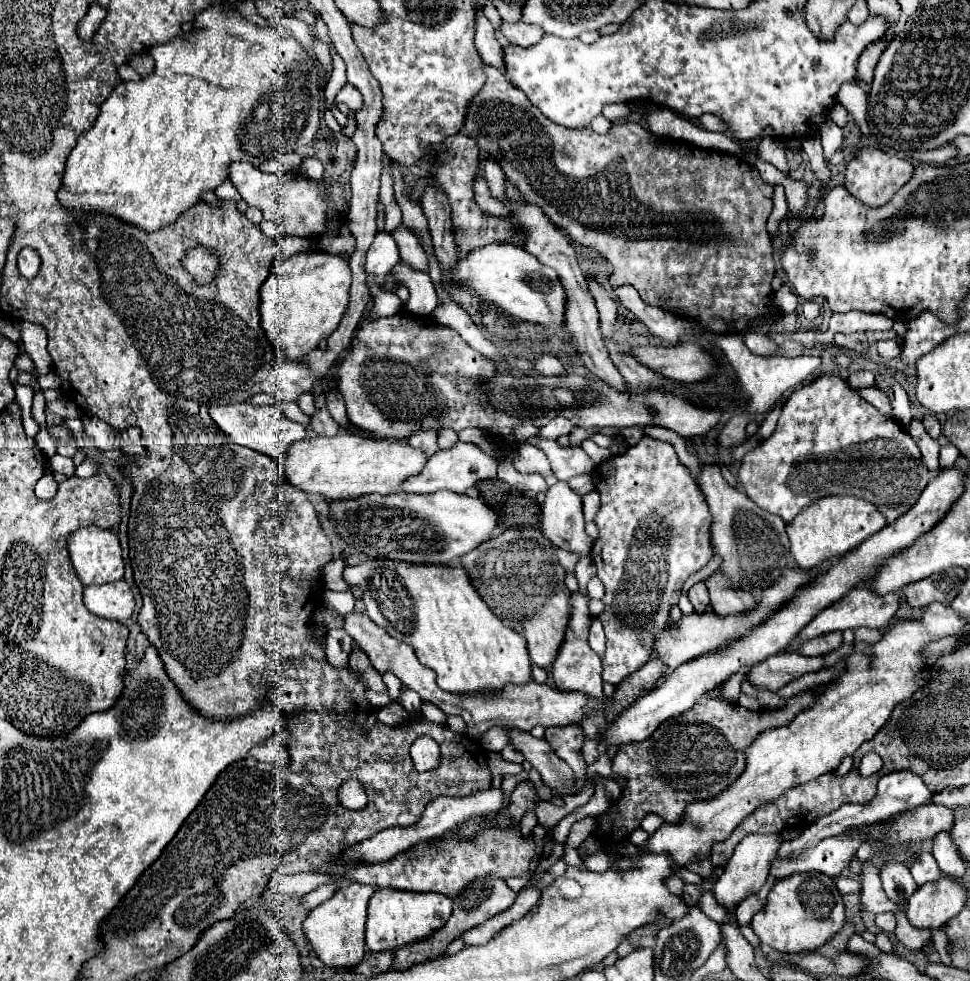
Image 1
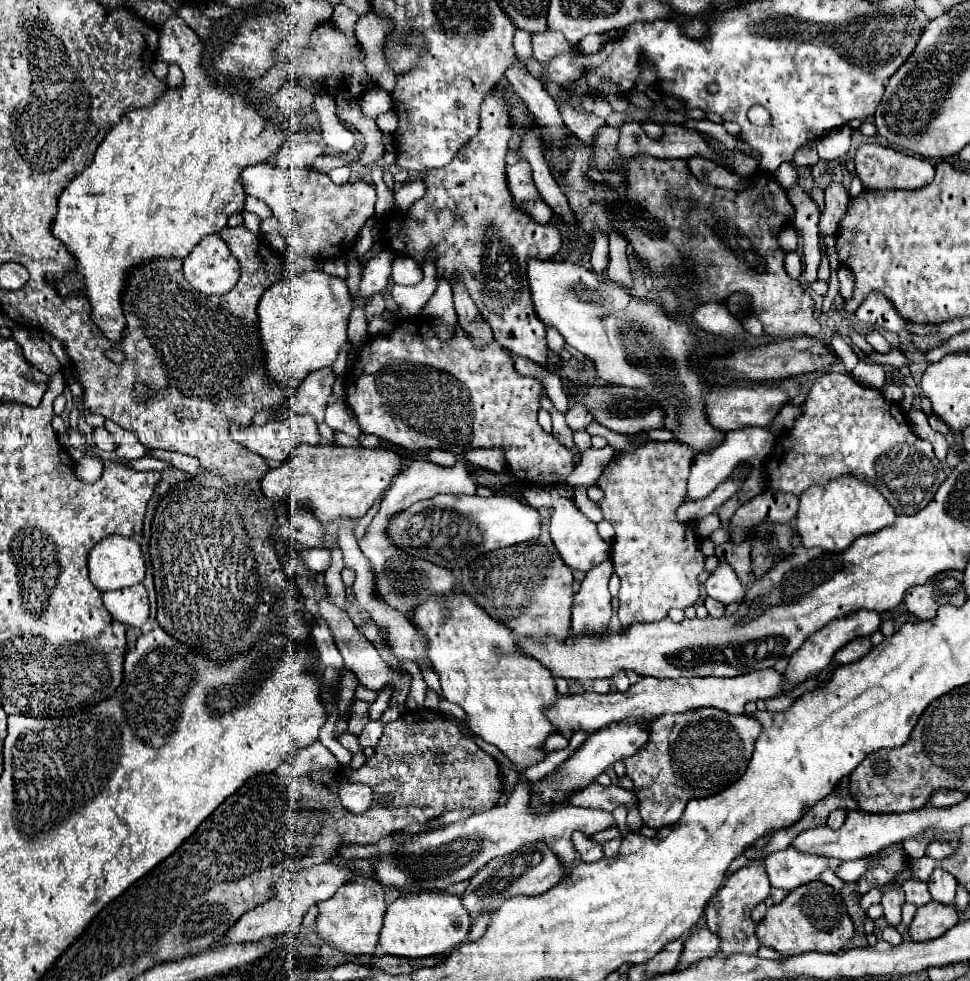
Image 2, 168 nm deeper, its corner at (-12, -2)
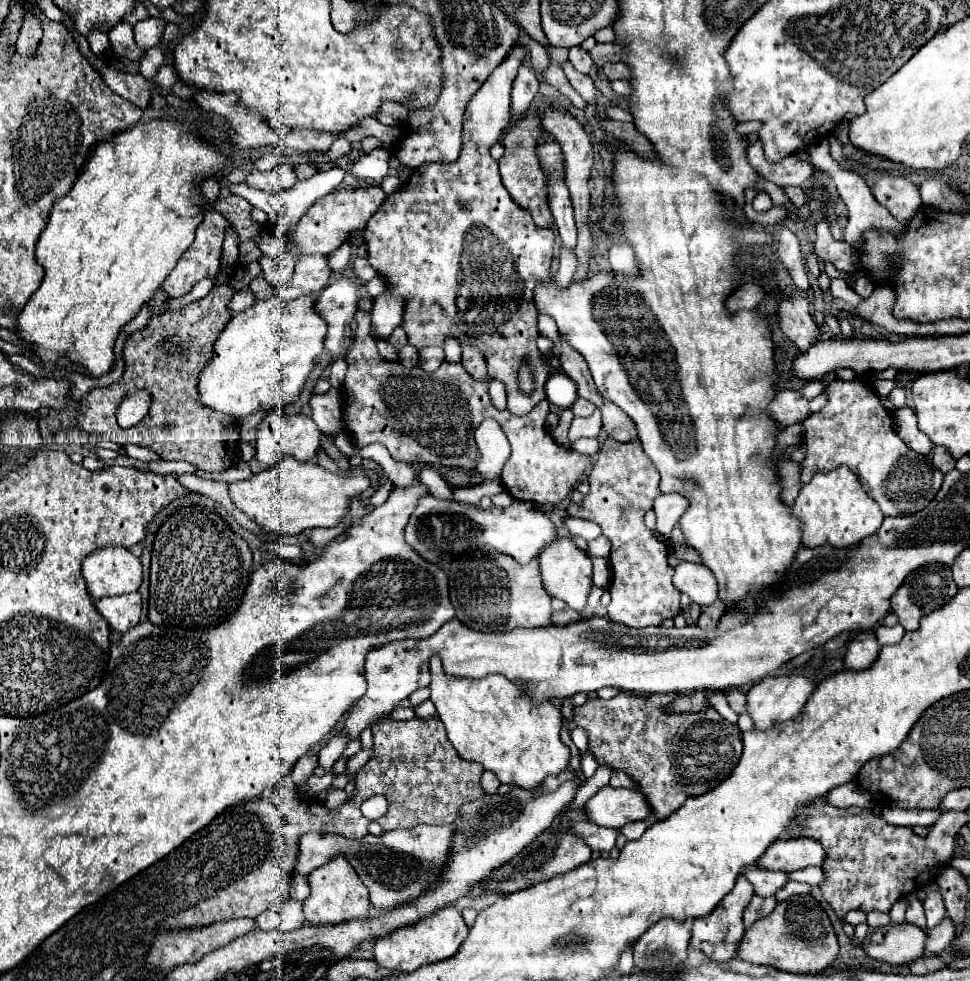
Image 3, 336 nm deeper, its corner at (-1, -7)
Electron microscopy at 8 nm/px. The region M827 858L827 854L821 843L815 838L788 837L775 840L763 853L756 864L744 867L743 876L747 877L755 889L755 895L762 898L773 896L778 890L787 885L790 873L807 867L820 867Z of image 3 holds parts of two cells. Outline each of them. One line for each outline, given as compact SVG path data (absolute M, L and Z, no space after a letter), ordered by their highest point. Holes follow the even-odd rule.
M788 837L775 840L756 865L791 873L807 867L820 867L826 858L823 846L815 838Z
M756 864L744 867L743 876L747 877L755 889L755 895L762 898L773 896L778 890L787 885L790 873L781 870L768 870Z

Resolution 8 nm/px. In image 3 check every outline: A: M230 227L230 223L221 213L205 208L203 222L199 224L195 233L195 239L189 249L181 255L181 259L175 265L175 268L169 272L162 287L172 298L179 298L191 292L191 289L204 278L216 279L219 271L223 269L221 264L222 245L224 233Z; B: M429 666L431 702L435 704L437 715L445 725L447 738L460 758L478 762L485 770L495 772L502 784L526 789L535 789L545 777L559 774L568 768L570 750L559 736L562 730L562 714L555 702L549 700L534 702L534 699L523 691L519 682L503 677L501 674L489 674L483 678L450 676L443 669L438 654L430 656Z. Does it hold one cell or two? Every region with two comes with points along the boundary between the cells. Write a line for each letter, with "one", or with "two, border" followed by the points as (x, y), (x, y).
A: one
B: one

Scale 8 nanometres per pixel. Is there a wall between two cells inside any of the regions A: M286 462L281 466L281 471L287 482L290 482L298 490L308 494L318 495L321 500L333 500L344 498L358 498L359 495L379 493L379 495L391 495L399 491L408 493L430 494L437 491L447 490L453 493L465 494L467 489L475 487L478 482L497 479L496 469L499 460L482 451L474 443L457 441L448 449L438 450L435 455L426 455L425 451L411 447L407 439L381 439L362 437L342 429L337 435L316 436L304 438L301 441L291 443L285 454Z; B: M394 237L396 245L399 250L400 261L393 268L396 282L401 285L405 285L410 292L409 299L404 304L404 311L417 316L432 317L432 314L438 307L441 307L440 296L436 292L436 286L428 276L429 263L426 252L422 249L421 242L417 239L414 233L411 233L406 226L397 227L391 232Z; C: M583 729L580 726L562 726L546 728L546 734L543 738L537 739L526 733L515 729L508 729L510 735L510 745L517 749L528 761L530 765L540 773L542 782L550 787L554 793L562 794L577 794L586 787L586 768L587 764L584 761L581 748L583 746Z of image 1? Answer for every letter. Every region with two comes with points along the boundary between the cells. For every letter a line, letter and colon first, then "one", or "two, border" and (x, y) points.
A: two, border (429, 456), (421, 470), (417, 474), (411, 475), (402, 484), (401, 487), (403, 489)
B: two, border (400, 261), (407, 263), (414, 269), (427, 272)
C: two, border (543, 737), (571, 768), (573, 772), (573, 792)

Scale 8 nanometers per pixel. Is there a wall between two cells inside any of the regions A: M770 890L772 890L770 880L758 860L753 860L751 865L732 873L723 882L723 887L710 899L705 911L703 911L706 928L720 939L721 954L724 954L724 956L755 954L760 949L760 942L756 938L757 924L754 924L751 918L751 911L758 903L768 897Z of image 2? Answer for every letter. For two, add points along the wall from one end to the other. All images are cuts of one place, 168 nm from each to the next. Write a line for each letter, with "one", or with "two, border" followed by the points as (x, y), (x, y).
A: one

